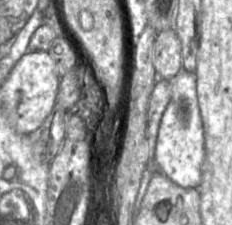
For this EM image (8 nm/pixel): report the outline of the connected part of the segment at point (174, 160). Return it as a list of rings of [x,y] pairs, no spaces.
[[[181,70],[171,81],[171,100],[161,119],[153,162],[174,184],[198,189],[205,160],[205,139],[196,94],[196,75]]]

